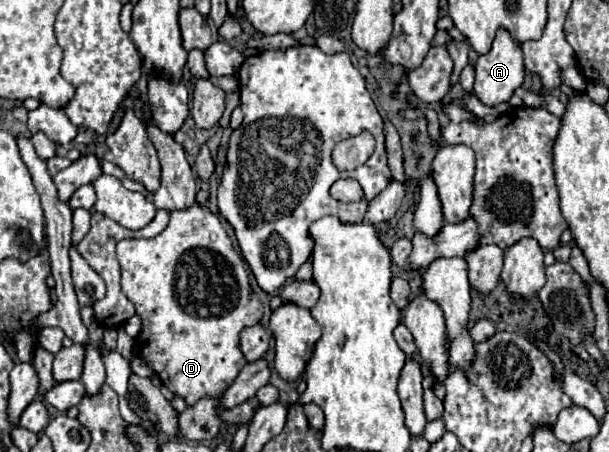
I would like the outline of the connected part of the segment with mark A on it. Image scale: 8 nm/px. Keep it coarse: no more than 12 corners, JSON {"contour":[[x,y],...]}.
{"contour":[[499,28],[475,62],[475,94],[497,106],[523,84],[523,52]]}

